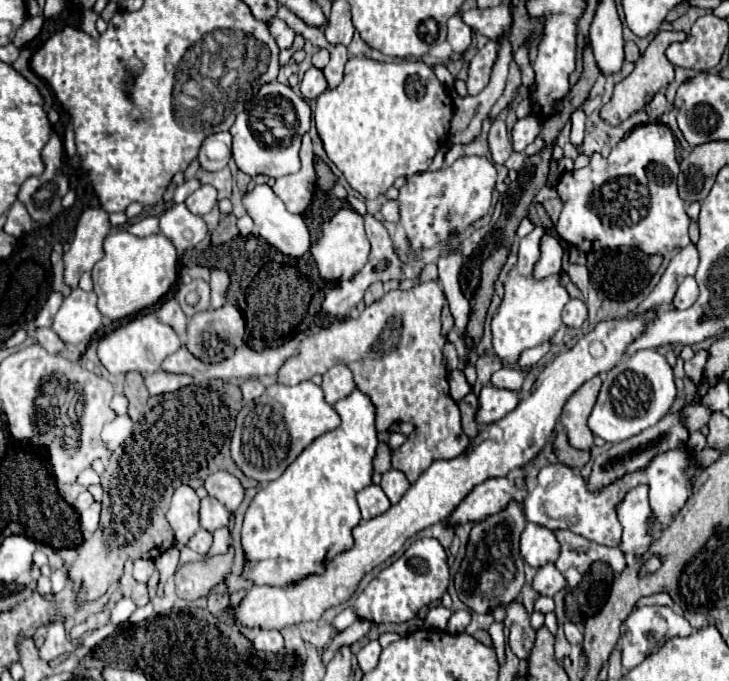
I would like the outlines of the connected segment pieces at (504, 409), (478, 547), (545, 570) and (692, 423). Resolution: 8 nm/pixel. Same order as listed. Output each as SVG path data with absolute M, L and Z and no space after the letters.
M492 385L482 387L482 391L478 395L476 423L478 425L488 425L488 423L494 423L494 421L506 417L510 411L516 409L518 401L520 401L520 397L514 391L496 389Z
M510 503L502 513L490 515L472 529L466 547L466 559L462 561L454 577L454 587L460 601L472 611L484 615L492 613L496 607L508 609L512 601L520 599L520 591L524 585L524 561L520 559L520 531L524 529L524 525L526 519L522 507L518 503Z
M548 563L536 571L536 577L532 581L532 587L538 595L548 595L554 597L560 589L566 587L564 575L554 567L554 563Z
M686 407L684 411L684 423L690 431L698 431L702 425L706 425L710 421L710 415L712 415L712 409L710 407Z

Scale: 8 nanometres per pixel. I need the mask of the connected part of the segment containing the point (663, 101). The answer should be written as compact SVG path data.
M660 91L660 93L652 99L652 103L646 105L645 108L650 119L656 121L656 119L658 119L666 109L668 109L668 101L664 95L664 91Z

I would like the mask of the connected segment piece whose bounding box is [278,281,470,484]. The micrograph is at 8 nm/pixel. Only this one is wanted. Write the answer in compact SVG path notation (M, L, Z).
M436 281L420 283L406 291L392 289L382 299L368 305L358 319L346 317L334 321L332 325L322 327L314 335L306 337L300 343L298 353L288 357L278 369L278 383L296 385L316 373L322 375L324 371L328 371L330 363L346 365L354 375L356 387L370 395L376 407L376 427L390 427L396 421L406 421L414 423L415 431L421 433L421 439L412 439L412 435L408 435L402 447L392 455L392 467L402 471L410 484L414 484L434 461L453 459L462 454L470 444L469 437L462 431L457 402L448 393L448 371L442 359L442 347L446 339L440 333L440 311L444 303L446 299L442 287Z

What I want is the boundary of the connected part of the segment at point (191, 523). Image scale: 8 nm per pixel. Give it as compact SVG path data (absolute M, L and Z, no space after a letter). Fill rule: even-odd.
M180 485L174 491L166 519L170 521L170 525L176 533L176 547L178 549L182 549L186 545L186 541L200 529L198 507L200 507L200 499L192 487Z

